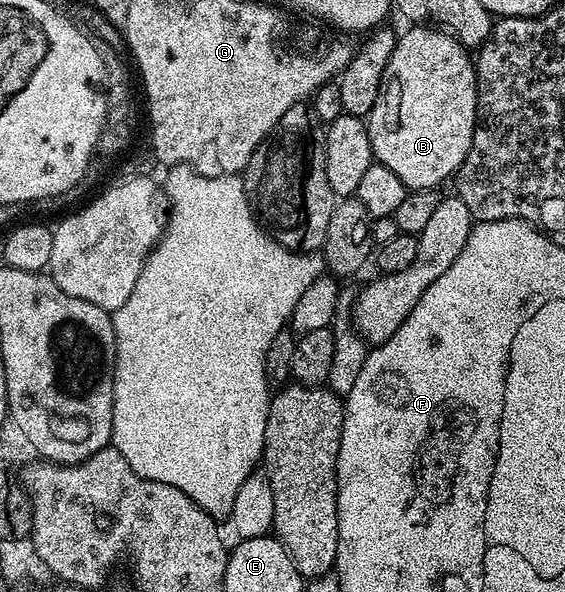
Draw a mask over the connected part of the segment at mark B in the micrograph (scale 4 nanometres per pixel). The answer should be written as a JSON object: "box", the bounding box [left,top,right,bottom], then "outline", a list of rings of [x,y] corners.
{"box":[369,25,477,189],"outline":[[[431,25],[408,27],[411,28],[400,34],[391,48],[383,84],[379,86],[379,101],[369,116],[371,153],[378,162],[393,169],[407,188],[435,189],[440,186],[438,183],[454,176],[471,148],[477,113],[475,65],[468,48],[454,34]]]}

